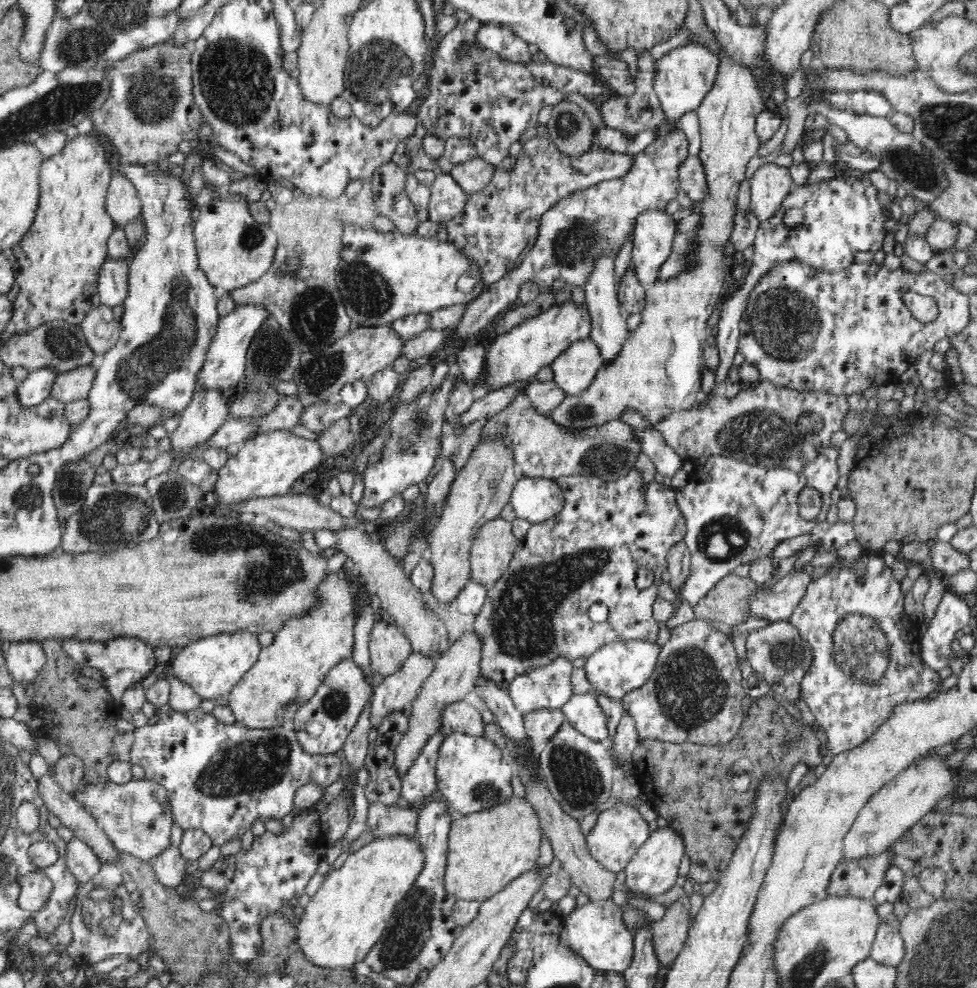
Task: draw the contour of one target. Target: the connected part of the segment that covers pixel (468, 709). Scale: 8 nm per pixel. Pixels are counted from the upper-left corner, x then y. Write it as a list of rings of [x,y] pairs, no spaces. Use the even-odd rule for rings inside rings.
[[[463,699],[442,704],[439,710],[439,722],[458,733],[483,735],[484,732],[481,714]]]

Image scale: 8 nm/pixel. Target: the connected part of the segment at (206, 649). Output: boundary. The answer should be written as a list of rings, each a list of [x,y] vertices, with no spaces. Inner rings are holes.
[[[250,633],[216,634],[189,641],[167,665],[166,674],[182,682],[202,700],[215,700],[229,695],[242,676],[258,660],[260,645]]]

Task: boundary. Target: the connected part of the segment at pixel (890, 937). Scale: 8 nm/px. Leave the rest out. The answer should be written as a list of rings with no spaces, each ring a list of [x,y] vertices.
[[[885,922],[880,924],[874,946],[872,946],[871,958],[884,966],[897,969],[904,960],[904,953],[904,942],[897,925]]]

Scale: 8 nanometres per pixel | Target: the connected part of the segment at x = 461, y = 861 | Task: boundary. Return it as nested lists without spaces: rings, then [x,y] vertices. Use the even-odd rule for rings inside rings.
[[[513,797],[493,809],[456,815],[447,836],[446,892],[456,901],[485,902],[507,882],[536,866],[540,831],[539,820],[524,798]]]

